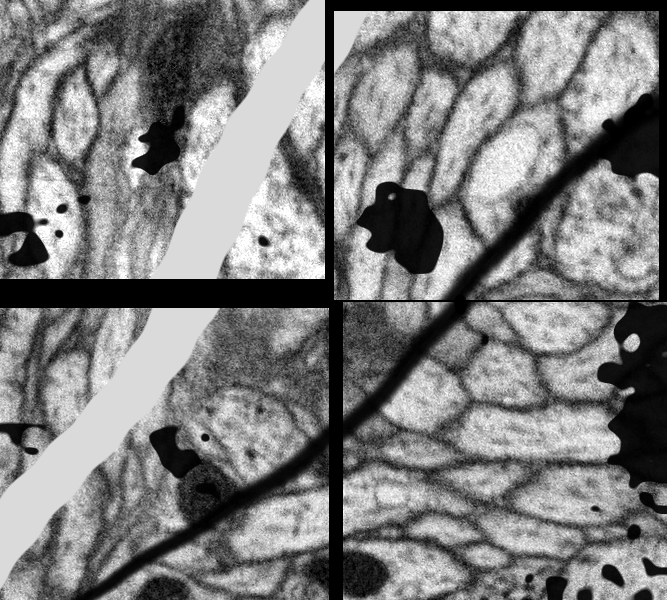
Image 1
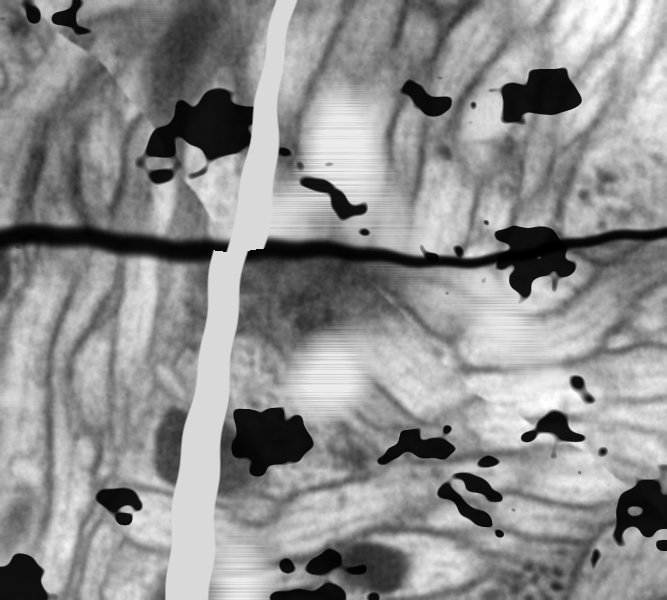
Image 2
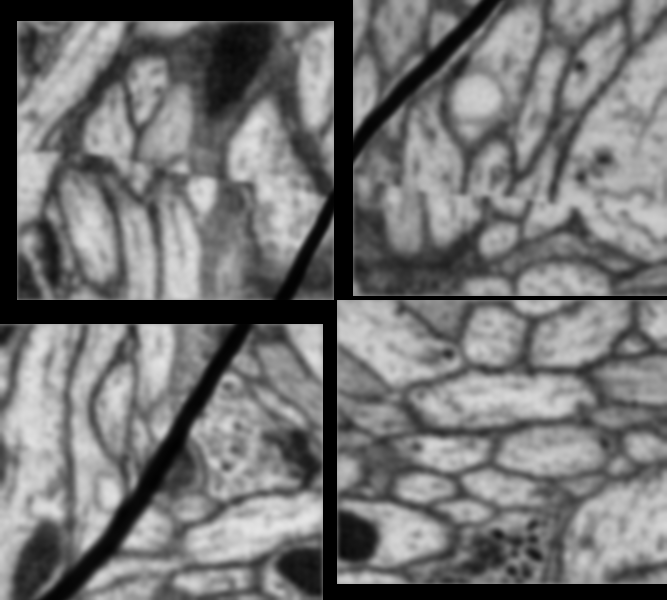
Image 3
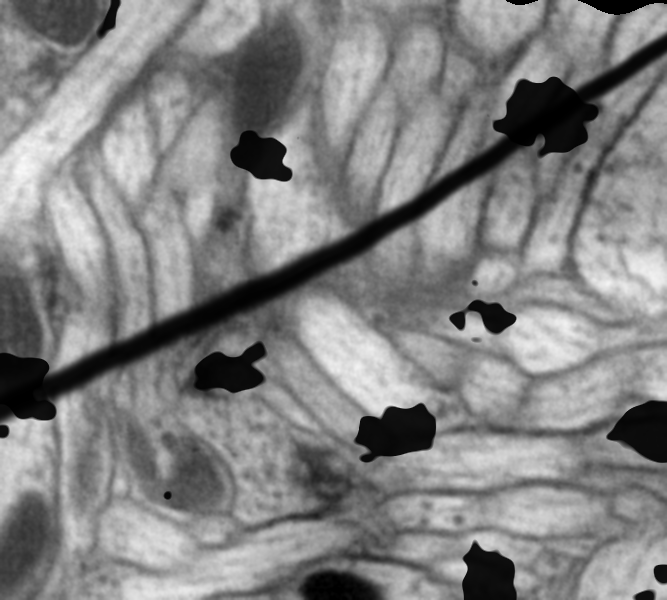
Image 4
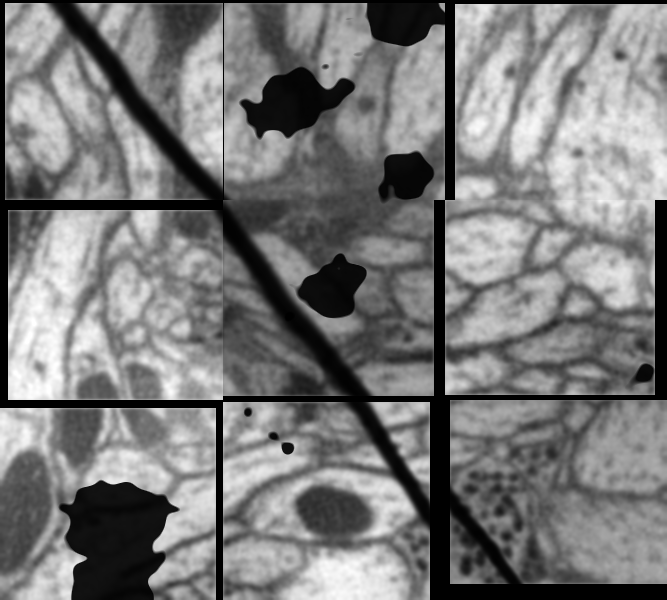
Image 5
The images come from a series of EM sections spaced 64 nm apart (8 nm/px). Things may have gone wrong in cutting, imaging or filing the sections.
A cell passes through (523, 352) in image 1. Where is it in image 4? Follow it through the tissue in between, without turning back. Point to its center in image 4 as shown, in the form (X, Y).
(491, 387)

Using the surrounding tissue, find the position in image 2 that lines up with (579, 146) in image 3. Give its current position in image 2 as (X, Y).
(583, 165)

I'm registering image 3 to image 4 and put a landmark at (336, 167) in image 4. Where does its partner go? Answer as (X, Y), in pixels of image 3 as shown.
(318, 130)

